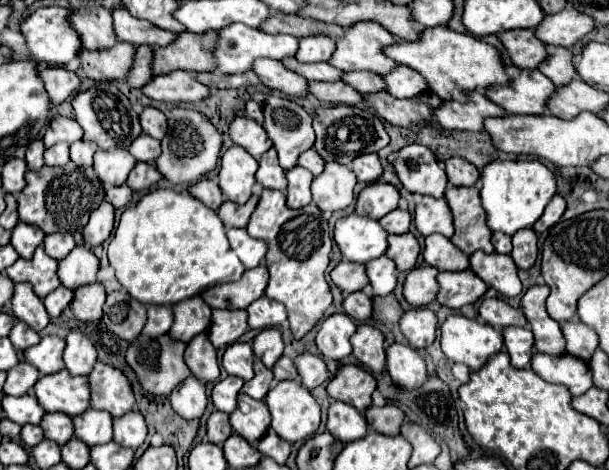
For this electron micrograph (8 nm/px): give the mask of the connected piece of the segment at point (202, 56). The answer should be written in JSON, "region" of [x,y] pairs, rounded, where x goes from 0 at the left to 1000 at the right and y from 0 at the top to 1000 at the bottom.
{"region":[[[299,68],[276,98],[253,102],[250,153],[276,157],[286,149],[315,153],[348,153],[355,149],[355,128],[348,119],[355,68]]]}

